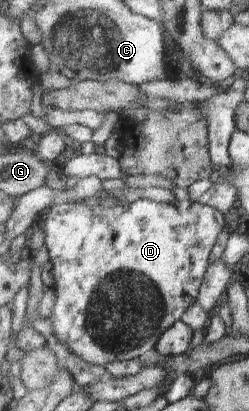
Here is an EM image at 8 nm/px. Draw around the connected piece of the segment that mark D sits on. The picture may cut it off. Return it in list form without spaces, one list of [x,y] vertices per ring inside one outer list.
[[[141,199],[128,205],[116,205],[112,208],[96,204],[90,206],[84,202],[72,200],[68,203],[54,205],[46,221],[47,248],[51,260],[43,268],[42,279],[46,287],[54,289],[56,292],[56,303],[51,317],[54,324],[56,336],[68,344],[70,349],[84,360],[91,364],[108,365],[117,361],[130,361],[134,358],[147,356],[148,352],[157,349],[164,334],[182,321],[184,314],[188,312],[190,306],[197,304],[200,300],[200,290],[207,280],[208,270],[211,268],[210,256],[216,252],[216,244],[220,244],[220,234],[227,228],[227,219],[224,212],[212,206],[202,206],[202,204],[182,204],[182,208],[177,203],[160,203],[154,200]]]

